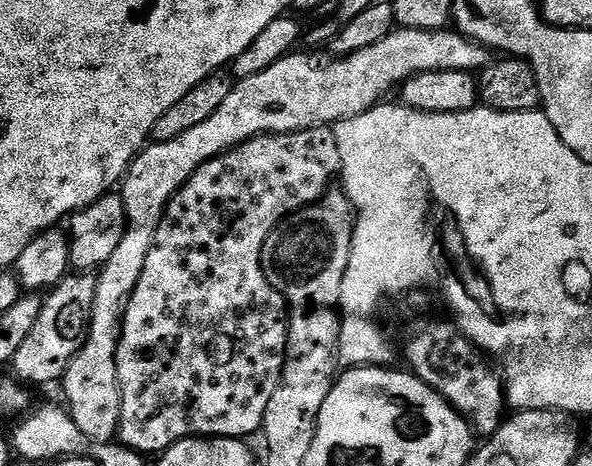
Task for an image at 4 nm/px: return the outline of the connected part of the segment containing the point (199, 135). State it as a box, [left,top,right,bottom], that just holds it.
[60,27,492,444]

